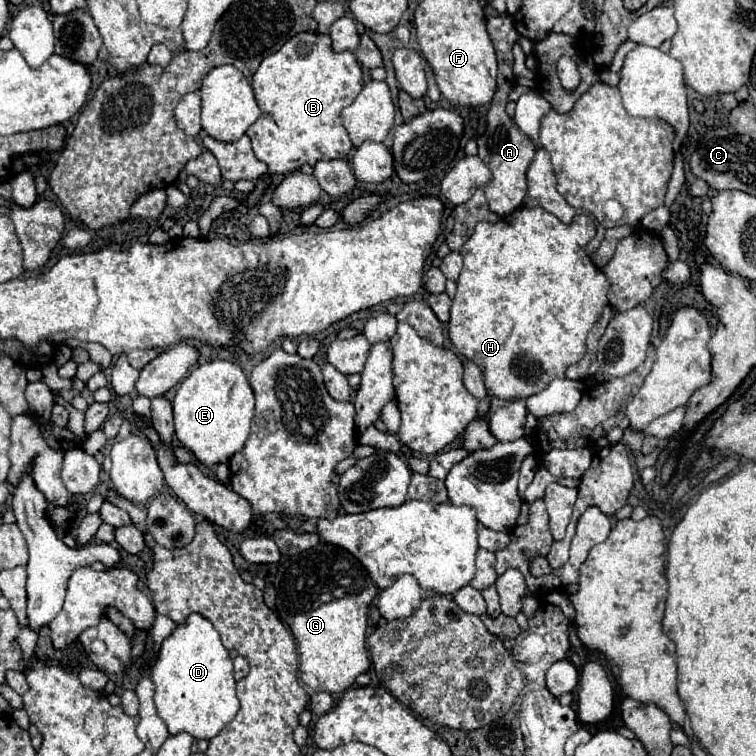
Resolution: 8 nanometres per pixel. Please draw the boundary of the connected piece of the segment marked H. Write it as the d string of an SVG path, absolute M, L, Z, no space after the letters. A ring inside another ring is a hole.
M521 206L509 216L503 216L499 222L489 224L489 222L479 222L475 226L473 236L463 244L461 256L465 260L463 270L457 280L457 294L453 298L451 306L451 318L449 318L449 338L455 344L455 348L469 360L473 360L483 372L485 372L485 386L487 392L495 398L503 400L515 400L515 398L529 398L537 392L541 392L551 380L555 378L565 378L565 368L573 362L579 362L585 354L585 338L593 324L599 320L603 308L607 306L607 278L605 274L591 262L591 258L585 254L587 242L595 236L595 224L589 214L581 212L573 218L573 222L567 226L561 220L557 220L553 214L545 212L543 208L527 208Z

